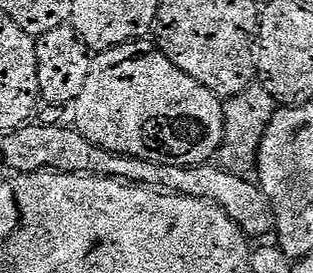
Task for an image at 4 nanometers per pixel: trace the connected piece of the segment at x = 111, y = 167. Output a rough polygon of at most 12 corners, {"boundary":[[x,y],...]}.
{"boundary":[[42,123],[42,169],[204,198],[247,238],[274,216],[253,180],[212,163],[162,165]]}

